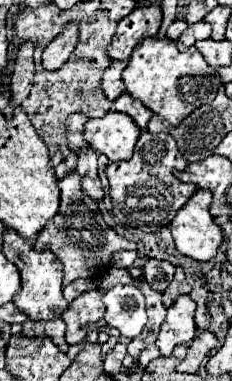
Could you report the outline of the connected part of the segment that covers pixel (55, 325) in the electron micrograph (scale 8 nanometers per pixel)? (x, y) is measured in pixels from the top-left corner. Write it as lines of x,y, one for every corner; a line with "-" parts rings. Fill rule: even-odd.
28,319
22,325
22,333
26,337
50,337
62,351
68,351
68,345
64,343
64,321
50,319
50,321
32,321

